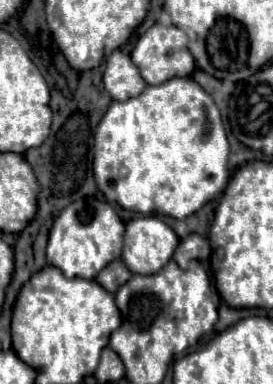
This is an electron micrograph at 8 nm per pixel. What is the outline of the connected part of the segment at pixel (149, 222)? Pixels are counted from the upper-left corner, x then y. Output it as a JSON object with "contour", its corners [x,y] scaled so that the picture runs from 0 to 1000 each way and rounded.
{"contour":[[[571,563],[491,568],[462,583],[447,677],[491,714],[571,714],[652,641],[637,599]]]}

